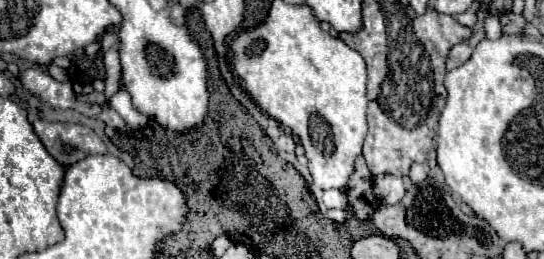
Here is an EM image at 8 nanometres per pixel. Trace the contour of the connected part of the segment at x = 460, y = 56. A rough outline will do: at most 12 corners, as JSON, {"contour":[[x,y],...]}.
{"contour":[[467,42],[453,46],[447,56],[447,70],[459,68],[471,58]]}

